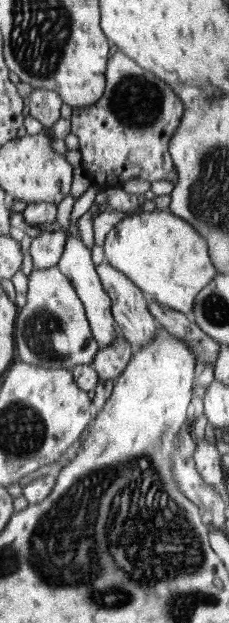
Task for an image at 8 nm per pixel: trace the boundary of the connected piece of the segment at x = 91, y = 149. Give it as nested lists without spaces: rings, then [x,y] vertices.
[[[122,51],[109,55],[105,91],[93,105],[73,108],[71,132],[78,136],[81,162],[90,182],[120,188],[130,178],[148,182],[177,181],[169,140],[183,117],[180,97],[153,72],[142,68]]]

